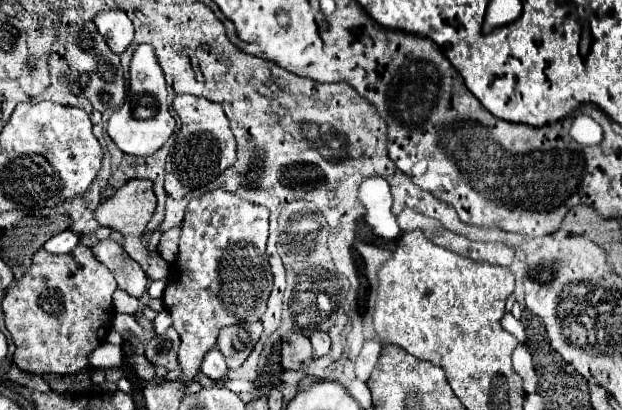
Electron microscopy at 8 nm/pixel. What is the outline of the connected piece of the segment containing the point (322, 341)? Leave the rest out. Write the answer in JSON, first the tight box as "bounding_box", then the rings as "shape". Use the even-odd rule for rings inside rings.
{"bounding_box":[310,331,330,357],"shape":[[[314,331],[312,337],[310,337],[310,341],[312,341],[316,357],[322,357],[322,355],[326,355],[330,351],[330,337],[328,337],[328,333]]]}

